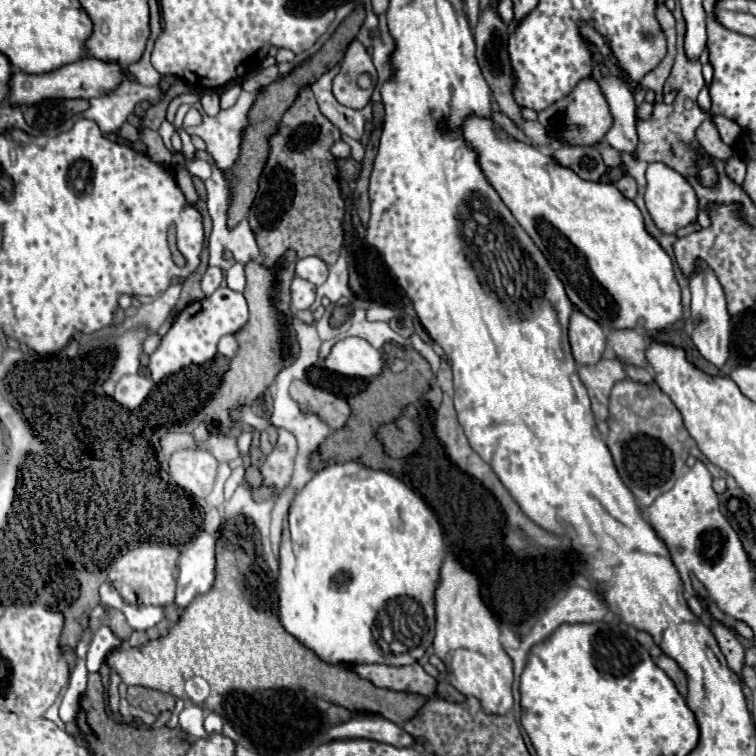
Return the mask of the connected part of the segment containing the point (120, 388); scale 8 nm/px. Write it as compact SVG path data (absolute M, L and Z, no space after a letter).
M134 374L134 376L124 376L118 384L116 384L116 392L114 392L114 400L118 404L122 404L128 410L136 410L146 396L150 394L150 390L154 388L154 382L146 376Z

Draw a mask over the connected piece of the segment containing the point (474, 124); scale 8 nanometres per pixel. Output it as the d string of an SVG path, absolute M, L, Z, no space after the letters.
M472 114L464 118L460 130L466 144L476 150L478 164L486 180L498 192L518 224L548 258L558 278L564 282L568 298L574 306L578 306L580 312L596 320L604 330L634 326L642 326L644 330L660 330L682 316L680 286L674 278L670 256L646 232L638 206L620 194L614 184L580 178L570 168L558 164L550 154L544 154L538 146L520 142L512 136L504 136L504 130L496 126L496 122L488 116Z

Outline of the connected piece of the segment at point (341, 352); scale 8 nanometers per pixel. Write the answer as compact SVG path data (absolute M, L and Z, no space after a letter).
M344 338L336 342L324 360L324 366L342 376L378 376L384 358L362 338Z

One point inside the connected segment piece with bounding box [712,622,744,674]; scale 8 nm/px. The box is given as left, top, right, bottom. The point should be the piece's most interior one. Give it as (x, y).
(731, 648)

